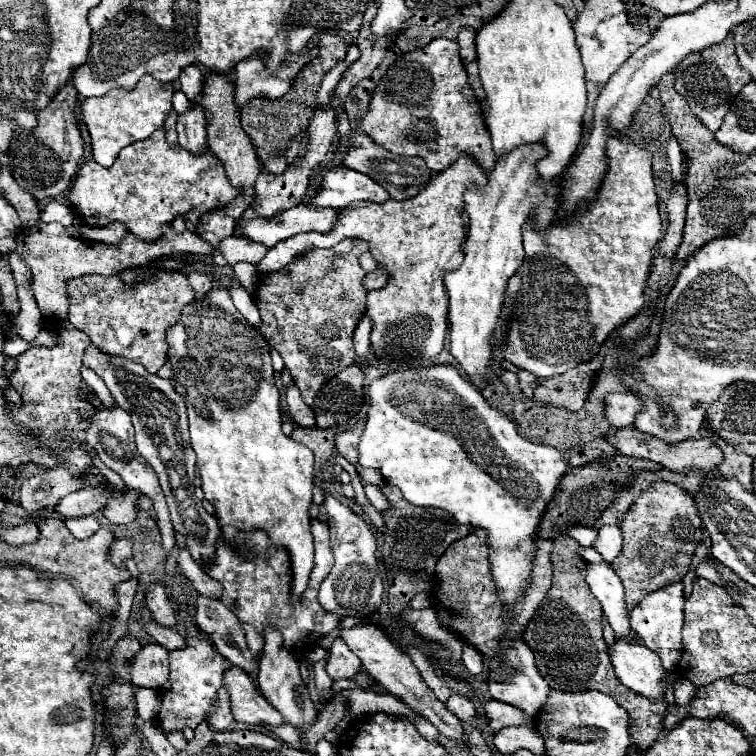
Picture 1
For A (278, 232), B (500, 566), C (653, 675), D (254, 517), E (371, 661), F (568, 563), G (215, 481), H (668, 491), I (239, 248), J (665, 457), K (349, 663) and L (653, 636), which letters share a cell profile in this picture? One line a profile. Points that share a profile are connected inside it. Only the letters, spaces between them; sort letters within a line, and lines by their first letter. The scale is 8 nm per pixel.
A
B
C
D G
E
F
H
I
J
K
L

